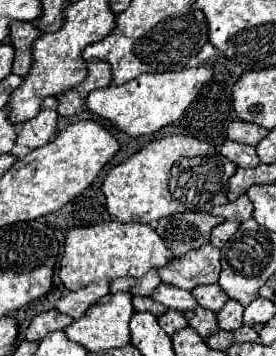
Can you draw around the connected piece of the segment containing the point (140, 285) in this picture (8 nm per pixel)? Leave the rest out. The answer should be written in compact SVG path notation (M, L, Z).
M152 269L152 271L148 271L148 275L144 275L140 279L122 277L122 279L116 279L116 281L110 281L110 293L128 291L132 295L150 295L158 285L160 285L160 277Z

